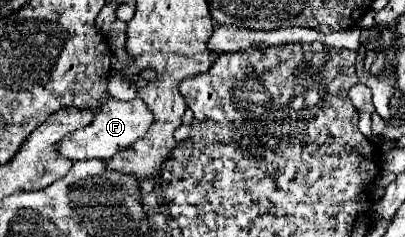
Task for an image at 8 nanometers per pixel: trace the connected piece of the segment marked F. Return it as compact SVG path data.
M108 98L106 102L102 102L100 112L94 116L92 124L76 130L72 134L68 134L60 144L58 150L62 156L70 158L70 160L90 160L90 158L112 158L116 152L132 146L138 138L142 138L146 134L146 130L150 128L152 122L152 114L150 110L146 110L146 102L142 102L142 98L134 98L134 100L116 100L116 98Z

